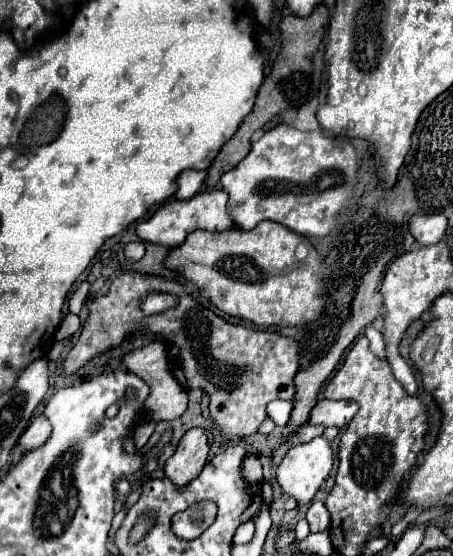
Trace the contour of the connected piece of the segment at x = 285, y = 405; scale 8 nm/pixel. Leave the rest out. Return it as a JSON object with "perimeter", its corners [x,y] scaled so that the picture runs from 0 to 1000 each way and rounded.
{"perimeter":[[[607,721],[607,732],[603,732],[603,725],[589,728],[589,746],[607,757],[611,768],[634,764],[642,739],[647,739],[647,721]]]}

